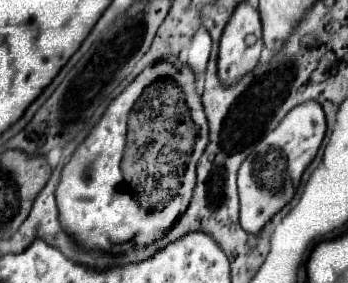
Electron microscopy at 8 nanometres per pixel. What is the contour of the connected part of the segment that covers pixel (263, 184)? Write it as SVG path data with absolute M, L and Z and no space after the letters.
M309 101L289 111L279 127L269 131L265 139L255 145L255 151L241 165L237 179L241 199L241 227L245 231L257 235L293 199L301 183L301 175L321 147L325 131L327 123L321 105Z

